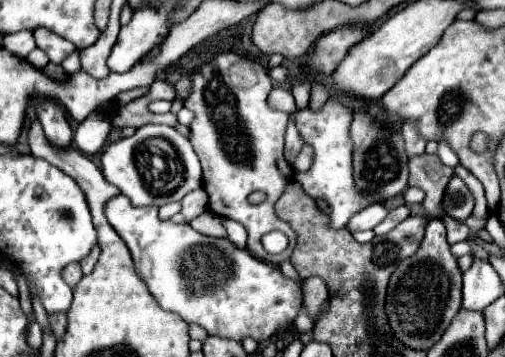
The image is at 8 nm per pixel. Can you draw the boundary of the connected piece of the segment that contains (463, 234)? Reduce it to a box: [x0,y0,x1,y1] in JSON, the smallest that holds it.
[443,217,469,245]

